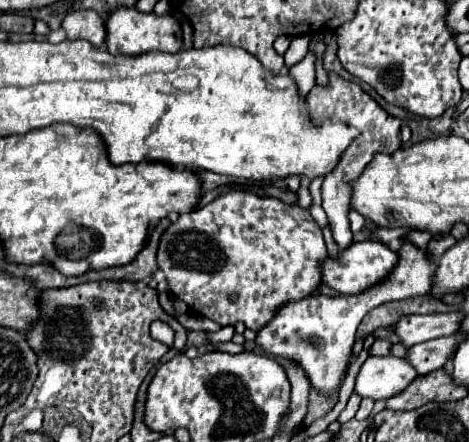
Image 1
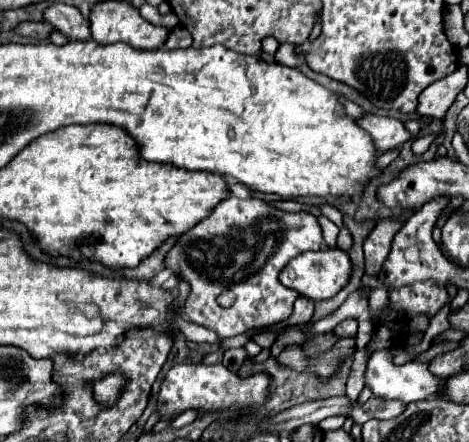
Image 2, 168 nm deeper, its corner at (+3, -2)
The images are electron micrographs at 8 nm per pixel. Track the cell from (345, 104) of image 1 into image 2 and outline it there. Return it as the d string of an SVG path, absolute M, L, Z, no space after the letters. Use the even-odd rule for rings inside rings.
M364 113L360 119L356 119L356 123L372 135L372 141L374 141L374 147L378 153L392 151L392 149L404 145L412 137L404 129L402 121L392 119L392 117L380 117L380 115Z

